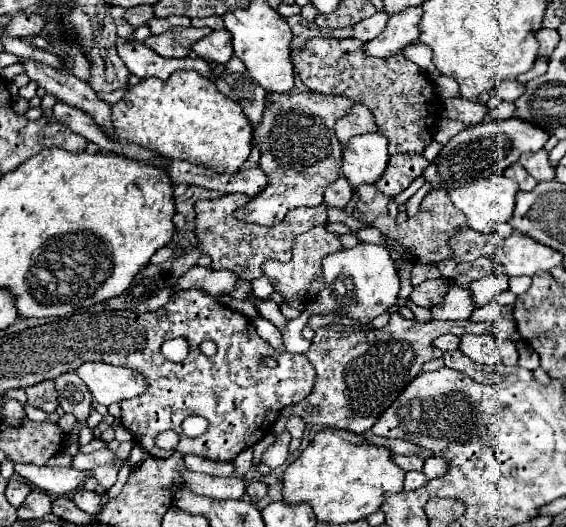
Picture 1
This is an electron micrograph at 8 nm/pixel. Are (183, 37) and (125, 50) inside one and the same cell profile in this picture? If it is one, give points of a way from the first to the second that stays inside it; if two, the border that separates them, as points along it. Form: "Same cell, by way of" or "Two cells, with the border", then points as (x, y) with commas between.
Two cells, with the border (143, 43), (163, 58), (179, 59), (189, 57)

